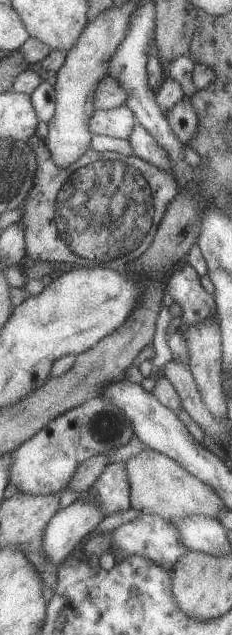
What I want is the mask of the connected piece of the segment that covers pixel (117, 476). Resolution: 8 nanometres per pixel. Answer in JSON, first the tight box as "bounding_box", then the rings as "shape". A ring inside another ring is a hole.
{"bounding_box":[78,463,130,518],"shape":[[[124,463],[107,464],[91,488],[79,495],[78,499],[94,501],[106,518],[113,513],[129,510],[130,491]]]}

